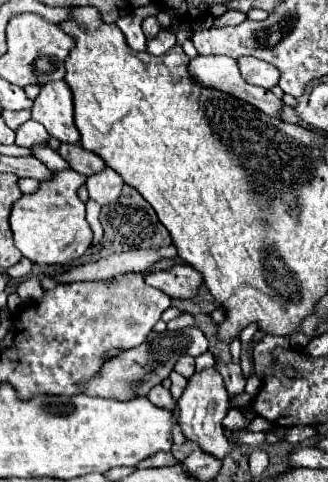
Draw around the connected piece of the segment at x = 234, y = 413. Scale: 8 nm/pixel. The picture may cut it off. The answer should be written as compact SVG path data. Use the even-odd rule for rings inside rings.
M230 408L226 417L222 421L222 425L227 429L241 429L249 424L248 419L238 408Z

